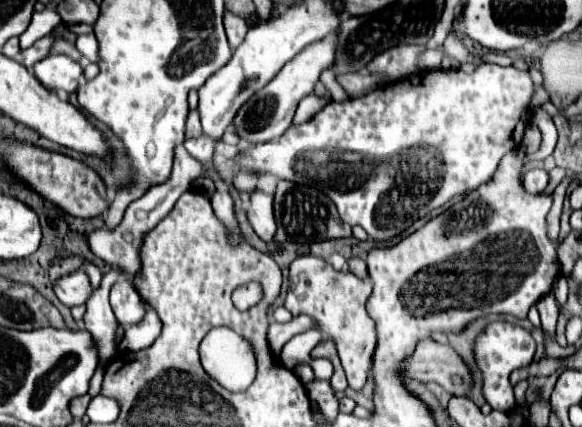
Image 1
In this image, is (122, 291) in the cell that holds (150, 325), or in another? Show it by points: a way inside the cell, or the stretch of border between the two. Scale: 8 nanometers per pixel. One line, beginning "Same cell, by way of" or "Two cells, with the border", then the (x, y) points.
Two cells, with the border (125, 329), (129, 329), (131, 326), (136, 326), (137, 324), (141, 323), (141, 320), (143, 320), (146, 314), (144, 303)

